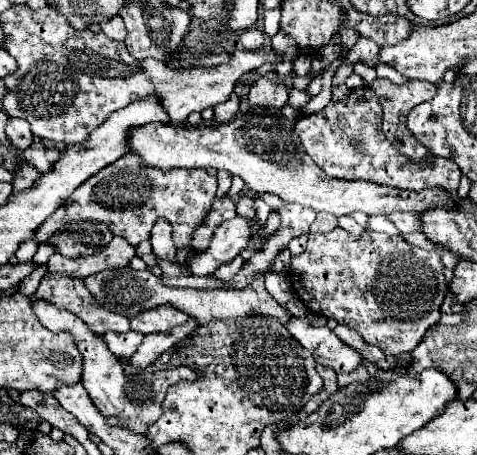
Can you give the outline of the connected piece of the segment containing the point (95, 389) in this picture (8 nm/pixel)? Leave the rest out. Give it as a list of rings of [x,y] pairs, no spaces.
[[[44,300],[34,302],[34,312],[38,316],[38,320],[52,332],[62,332],[68,330],[72,332],[78,350],[84,358],[82,364],[82,386],[86,388],[90,400],[94,402],[94,406],[102,412],[102,416],[110,418],[116,416],[120,422],[120,428],[126,428],[134,434],[146,434],[146,428],[150,428],[150,424],[154,420],[158,420],[158,416],[162,416],[162,400],[166,396],[166,390],[180,382],[180,380],[196,380],[196,372],[192,368],[186,366],[178,366],[178,368],[168,368],[168,370],[158,370],[152,374],[134,374],[134,378],[124,374],[124,368],[120,364],[120,360],[108,350],[106,342],[98,336],[94,336],[94,332],[74,314],[70,314],[68,310],[60,310],[54,304],[48,304]]]

